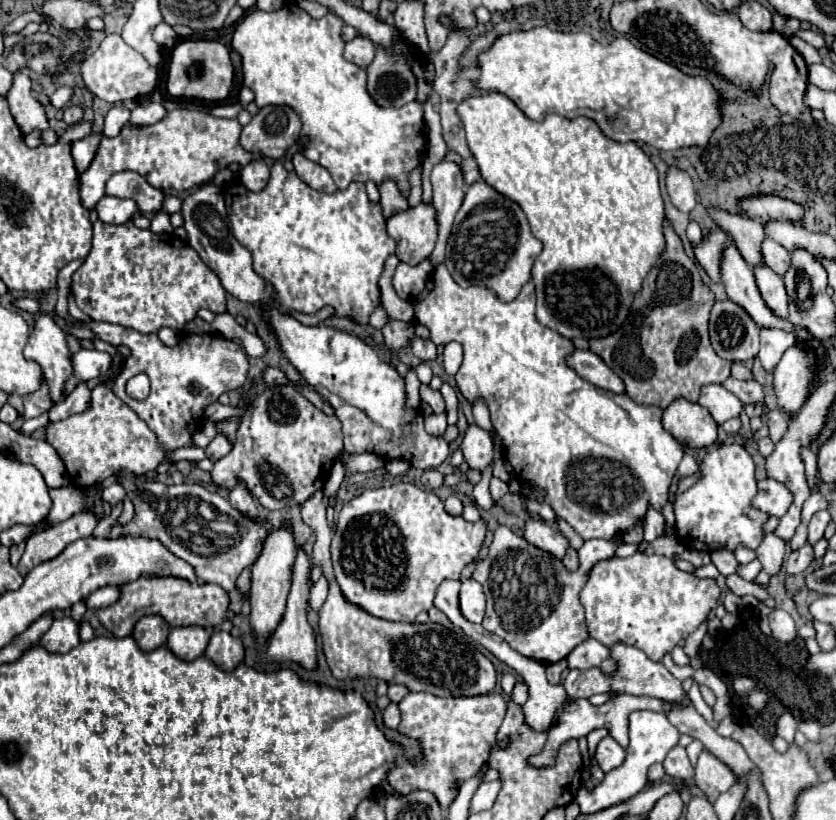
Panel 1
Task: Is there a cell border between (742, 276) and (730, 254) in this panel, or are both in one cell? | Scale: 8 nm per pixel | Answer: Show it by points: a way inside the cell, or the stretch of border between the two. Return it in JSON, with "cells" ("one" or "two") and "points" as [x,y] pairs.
{"cells":"one","points":[[736,265]]}

